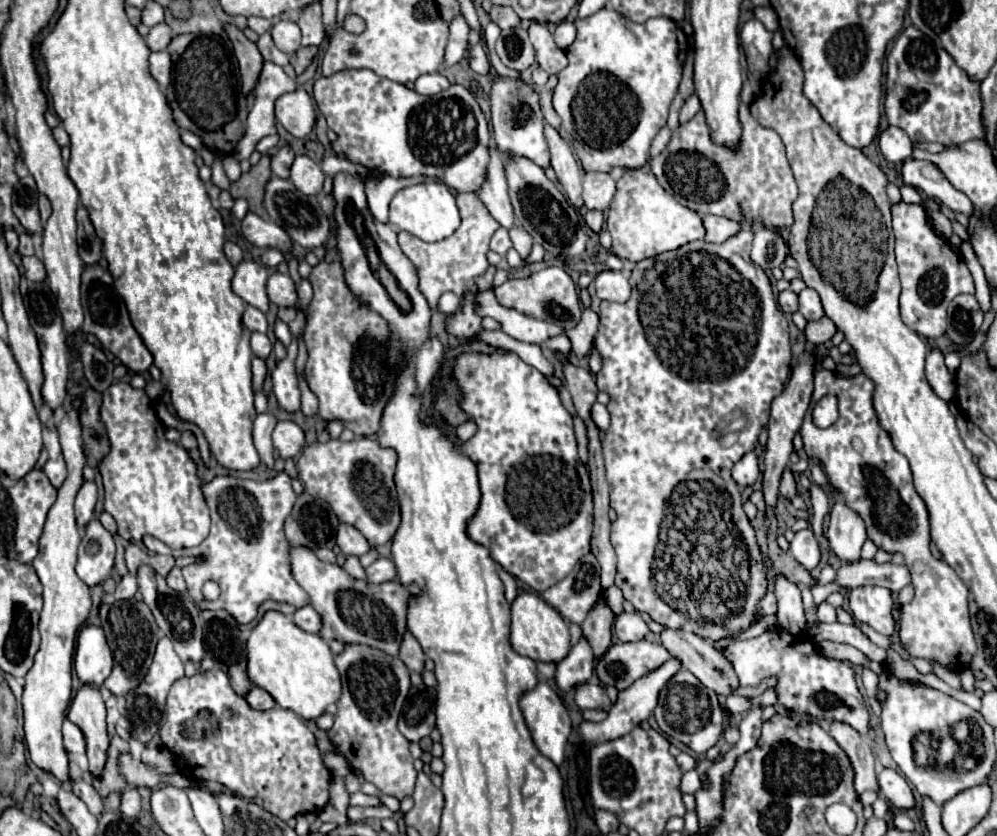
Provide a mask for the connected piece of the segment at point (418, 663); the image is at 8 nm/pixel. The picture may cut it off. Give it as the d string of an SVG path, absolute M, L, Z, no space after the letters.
M411 632L405 634L403 638L403 644L401 644L401 652L399 652L399 658L405 662L405 666L417 674L423 672L425 668L425 652L421 650L421 644L413 638Z

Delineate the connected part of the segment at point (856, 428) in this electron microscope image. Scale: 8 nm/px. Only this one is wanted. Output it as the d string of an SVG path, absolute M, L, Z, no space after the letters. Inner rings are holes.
M817 370L811 408L805 414L801 436L807 456L823 462L831 484L865 520L867 536L879 548L887 552L901 552L905 556L905 564L915 586L913 600L903 604L899 610L899 640L907 654L913 658L939 662L955 672L965 670L977 652L967 608L969 590L955 570L943 560L933 558L929 550L929 514L925 502L913 488L913 476L907 458L895 450L889 434L877 420L873 408L873 382L865 374L843 378L837 372ZM825 394L837 396L839 420L821 430L813 424L811 410Z

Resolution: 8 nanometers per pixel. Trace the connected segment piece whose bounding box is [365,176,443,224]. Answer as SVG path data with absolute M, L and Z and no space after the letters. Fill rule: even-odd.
M381 176L381 178L375 178L375 180L369 180L365 182L365 194L367 194L367 206L373 214L373 218L377 222L383 222L383 224L389 224L389 202L391 198L395 196L397 190L405 188L413 184L422 183L425 180L433 180L433 182L439 182L443 184L441 180L435 180L435 178L425 178L423 176L410 177L410 178L391 178L391 176Z

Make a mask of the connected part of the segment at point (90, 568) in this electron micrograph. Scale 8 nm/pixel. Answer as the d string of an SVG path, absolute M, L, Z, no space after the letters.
M93 518L85 528L79 546L77 562L79 578L91 588L101 584L113 568L113 558L115 558L113 536L101 526L97 518Z

